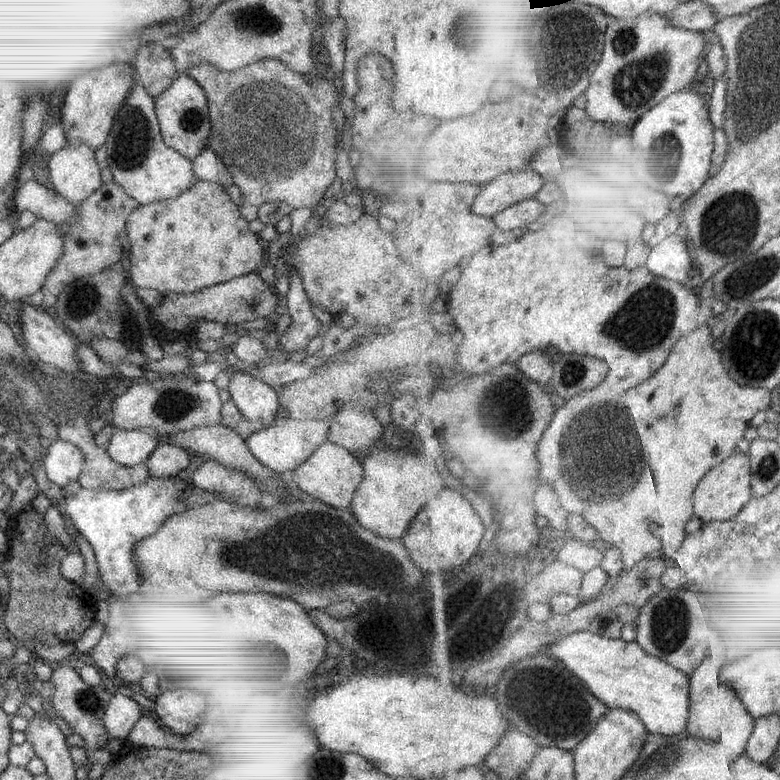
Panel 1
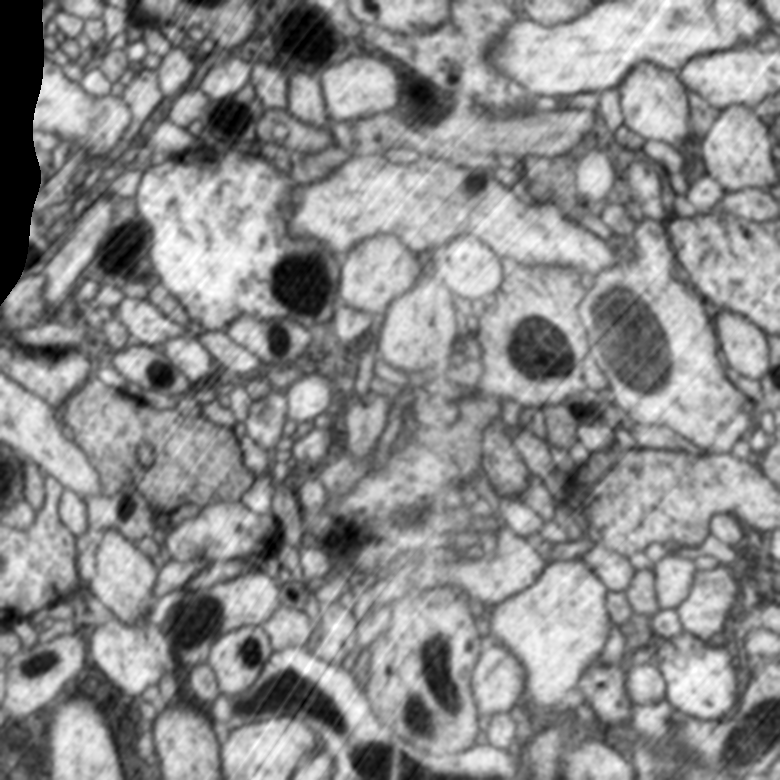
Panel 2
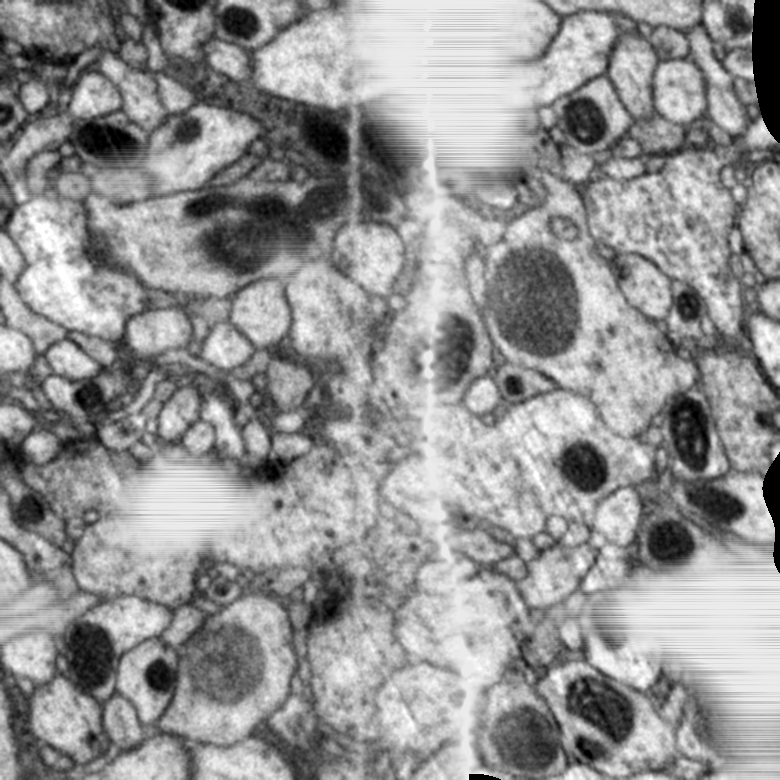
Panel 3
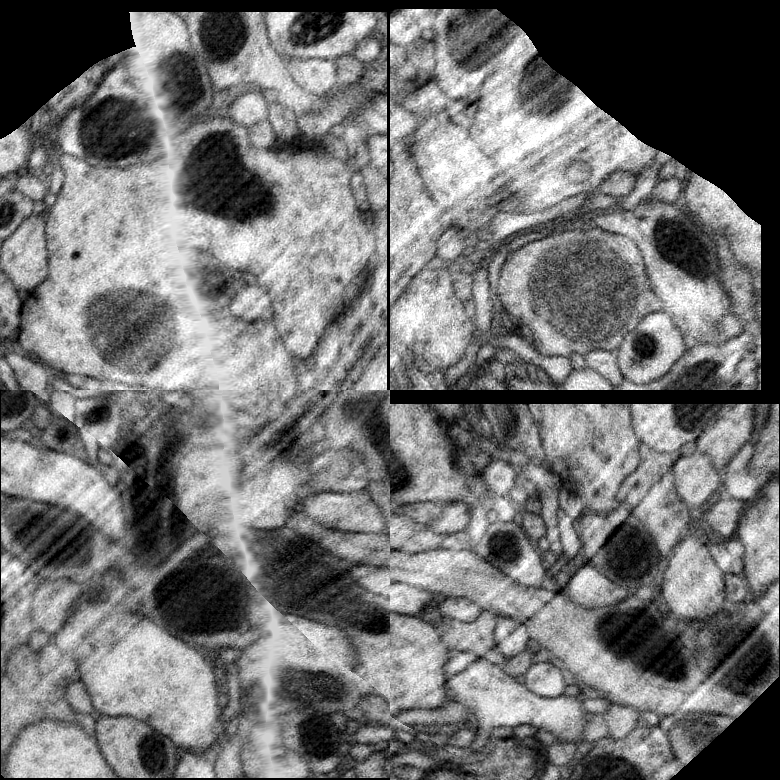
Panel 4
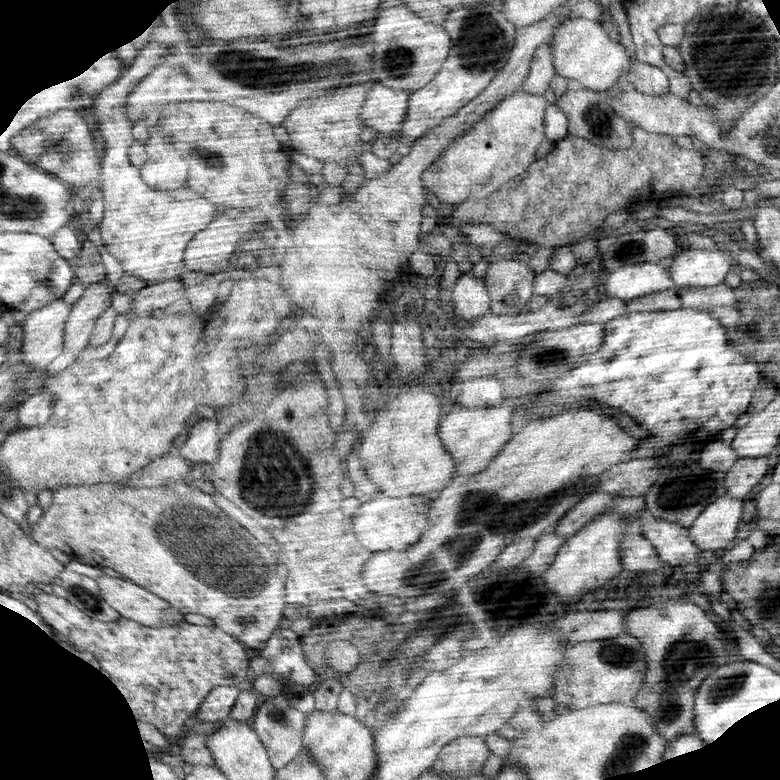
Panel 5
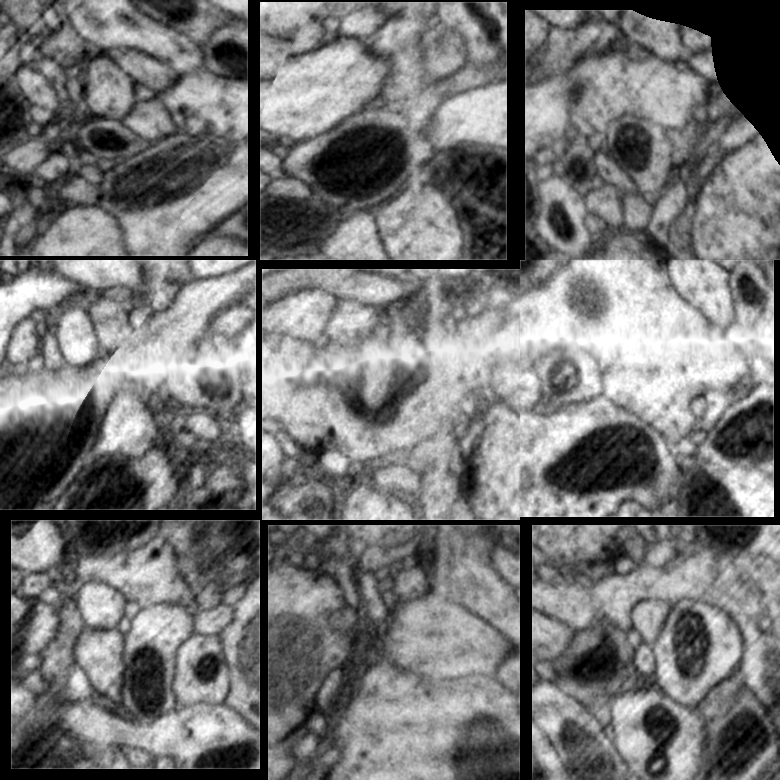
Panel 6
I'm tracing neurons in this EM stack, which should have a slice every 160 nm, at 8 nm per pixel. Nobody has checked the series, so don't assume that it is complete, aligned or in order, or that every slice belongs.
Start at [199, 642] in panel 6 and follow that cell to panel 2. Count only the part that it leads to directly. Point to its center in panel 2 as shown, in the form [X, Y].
[237, 660]

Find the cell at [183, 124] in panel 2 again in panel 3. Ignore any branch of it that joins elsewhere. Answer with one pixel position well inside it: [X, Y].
[45, 134]

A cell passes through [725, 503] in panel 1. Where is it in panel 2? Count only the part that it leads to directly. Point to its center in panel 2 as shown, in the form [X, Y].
[745, 346]

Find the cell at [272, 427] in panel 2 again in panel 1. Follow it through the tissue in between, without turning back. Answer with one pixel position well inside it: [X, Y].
[256, 401]

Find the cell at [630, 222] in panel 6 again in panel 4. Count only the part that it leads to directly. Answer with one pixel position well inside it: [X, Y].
[30, 372]

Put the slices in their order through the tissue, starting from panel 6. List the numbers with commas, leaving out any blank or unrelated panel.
6, 4, 1, 3, 5, 2

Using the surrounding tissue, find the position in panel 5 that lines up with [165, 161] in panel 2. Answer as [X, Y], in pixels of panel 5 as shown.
[733, 424]

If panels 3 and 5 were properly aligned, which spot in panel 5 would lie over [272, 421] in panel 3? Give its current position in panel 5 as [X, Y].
[416, 328]

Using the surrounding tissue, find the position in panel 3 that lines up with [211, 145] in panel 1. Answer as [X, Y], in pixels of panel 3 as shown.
[164, 652]

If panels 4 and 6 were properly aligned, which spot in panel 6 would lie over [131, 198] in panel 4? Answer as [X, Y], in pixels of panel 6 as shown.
[693, 403]

